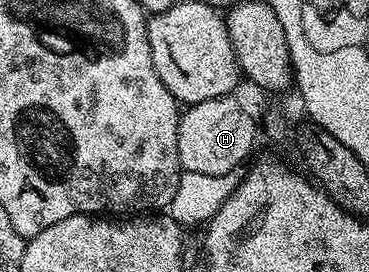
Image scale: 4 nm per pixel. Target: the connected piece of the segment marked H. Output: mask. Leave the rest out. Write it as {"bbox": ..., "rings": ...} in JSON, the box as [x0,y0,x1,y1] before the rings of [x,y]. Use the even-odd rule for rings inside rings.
{"bbox":[177,97,257,177],"rings":[[[218,97],[188,106],[178,123],[177,149],[180,168],[187,173],[220,177],[236,172],[248,157],[257,135],[255,123],[236,98]]]}

